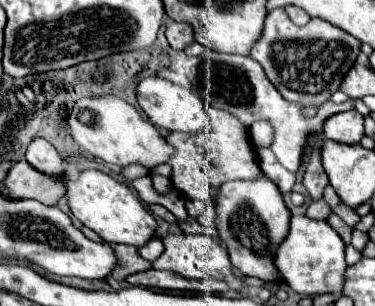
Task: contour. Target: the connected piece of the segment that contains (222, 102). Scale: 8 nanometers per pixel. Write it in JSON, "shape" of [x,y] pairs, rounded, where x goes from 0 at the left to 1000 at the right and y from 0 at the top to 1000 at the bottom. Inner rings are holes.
{"shape":[[[549,163],[539,183],[501,183],[491,229],[512,268],[512,294],[555,346],[613,366],[651,412],[667,412],[683,392],[720,392],[736,431],[720,490],[731,497],[741,529],[773,562],[789,562],[800,542],[800,510],[816,471],[816,444],[832,431],[859,431],[859,399],[875,379],[944,353],[939,327],[923,327],[912,340],[891,340],[875,327],[859,346],[848,346],[837,379],[811,379],[805,366],[811,353],[795,340],[763,333],[747,314],[747,301],[731,288],[731,275],[709,255],[709,235],[699,229],[699,216],[688,216],[688,203],[677,203],[667,183],[624,183],[624,176],[587,176],[571,163]],[[629,255],[635,255],[635,314],[629,314]]]}

